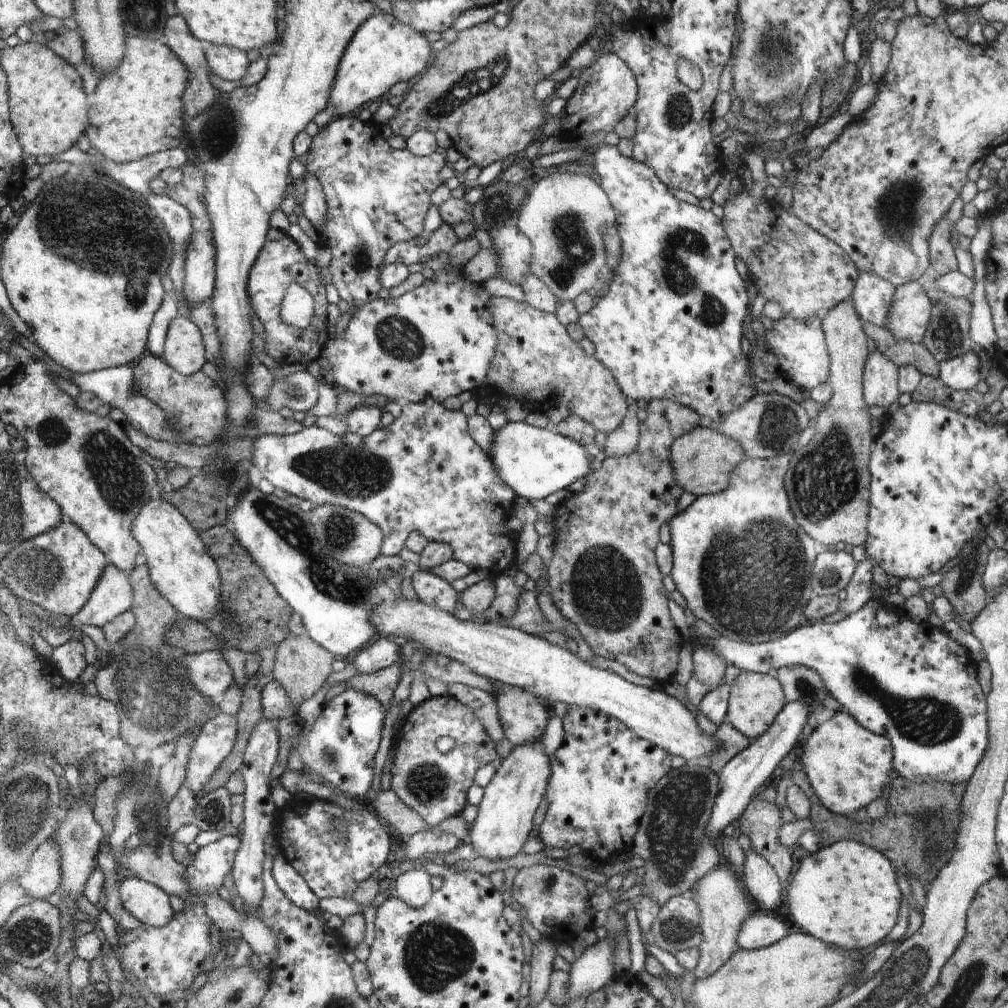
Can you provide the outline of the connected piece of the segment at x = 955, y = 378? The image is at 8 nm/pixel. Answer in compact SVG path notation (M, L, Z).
M973 350L939 364L938 378L950 388L968 390L976 388L983 379L982 362Z

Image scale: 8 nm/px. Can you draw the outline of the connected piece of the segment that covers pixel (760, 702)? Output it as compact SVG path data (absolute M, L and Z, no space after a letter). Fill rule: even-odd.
M741 671L736 680L729 686L728 722L745 737L753 740L762 736L782 712L786 699L782 694L781 682L770 673L760 674Z

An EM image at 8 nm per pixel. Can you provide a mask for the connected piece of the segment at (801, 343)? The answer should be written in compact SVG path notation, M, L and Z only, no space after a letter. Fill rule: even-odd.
M783 316L773 321L770 330L765 332L767 346L779 360L782 377L788 382L797 383L802 390L811 391L818 384L827 382L830 374L829 352L821 320L820 317L808 317L805 321L797 321Z

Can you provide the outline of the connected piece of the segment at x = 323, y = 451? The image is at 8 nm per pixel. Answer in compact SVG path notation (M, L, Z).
M430 398L419 403L411 403L410 401L402 403L402 413L397 416L397 419L383 429L376 429L367 437L348 432L344 433L344 436L338 436L316 425L304 427L291 435L264 435L256 442L254 468L258 469L263 474L263 478L268 479L274 485L274 488L282 488L287 494L296 495L302 500L310 500L314 506L334 505L344 507L363 514L368 520L375 522L380 527L380 530L383 530L382 555L398 555L398 552L404 546L404 540L407 540L406 534L408 532L419 532L429 542L436 541L447 544L452 549L452 559L463 562L471 569L484 568L484 570L488 570L494 564L498 564L498 560L504 564L504 558L508 554L514 554L514 540L517 540L517 536L514 536L514 533L506 528L506 512L504 512L506 504L510 504L510 508L512 508L514 492L506 483L502 486L502 479L494 462L492 462L492 458L472 438L470 430L466 430L466 416L464 416L464 413L461 410L451 411L442 403L437 403Z

